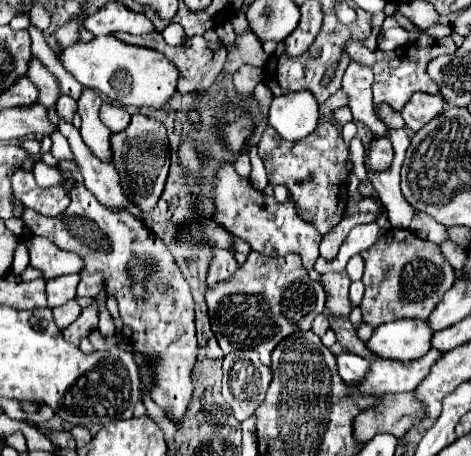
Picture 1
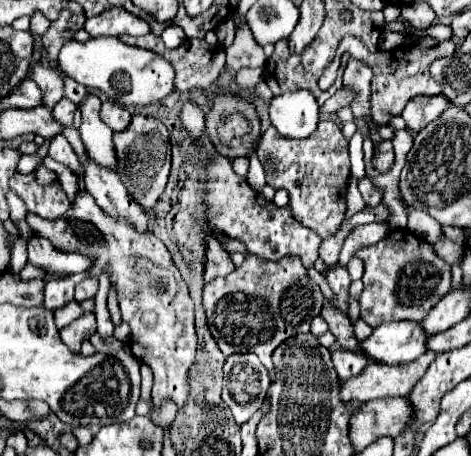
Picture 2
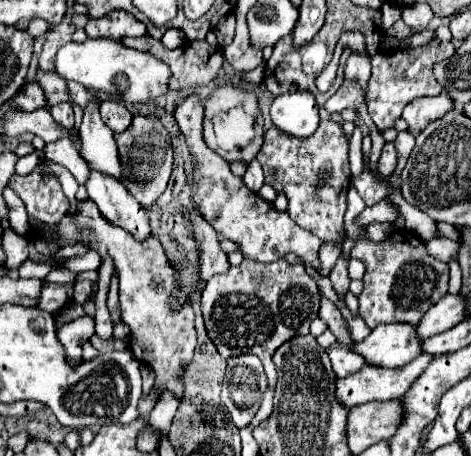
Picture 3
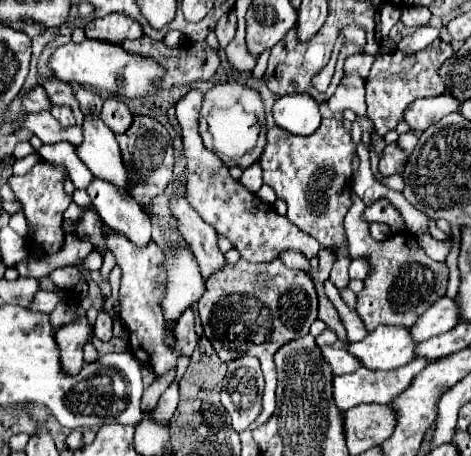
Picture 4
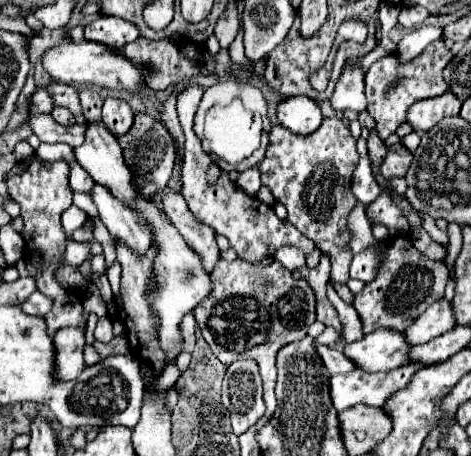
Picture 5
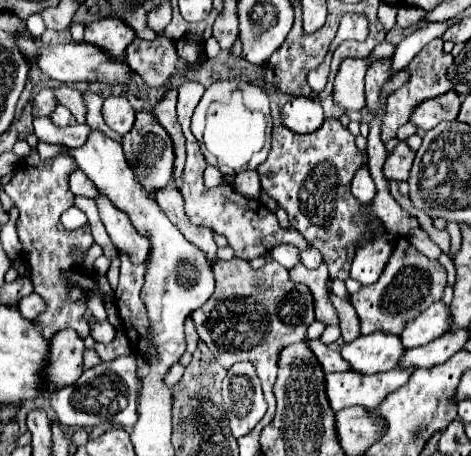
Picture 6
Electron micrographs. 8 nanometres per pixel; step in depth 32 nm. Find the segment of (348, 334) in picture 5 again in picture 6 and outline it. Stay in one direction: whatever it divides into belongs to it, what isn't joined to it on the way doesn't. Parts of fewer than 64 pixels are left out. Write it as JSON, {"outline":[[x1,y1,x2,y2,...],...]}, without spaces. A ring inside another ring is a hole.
{"outline":[[336,294,330,296,334,308,338,310,338,316,340,316,340,328,342,328,342,338,344,342,356,338,360,334,360,322,358,322,358,316,356,316,356,310,352,308,352,304,348,300,342,300,338,298]]}

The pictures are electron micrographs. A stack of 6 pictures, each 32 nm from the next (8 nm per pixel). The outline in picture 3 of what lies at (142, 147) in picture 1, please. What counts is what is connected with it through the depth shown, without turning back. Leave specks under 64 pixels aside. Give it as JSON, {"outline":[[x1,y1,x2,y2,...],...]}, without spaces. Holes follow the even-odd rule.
{"outline":[[134,116,130,128,114,136,118,142,120,162,124,168,124,186,146,210,156,202,156,198,166,190,172,174,172,142,168,130,158,118]]}

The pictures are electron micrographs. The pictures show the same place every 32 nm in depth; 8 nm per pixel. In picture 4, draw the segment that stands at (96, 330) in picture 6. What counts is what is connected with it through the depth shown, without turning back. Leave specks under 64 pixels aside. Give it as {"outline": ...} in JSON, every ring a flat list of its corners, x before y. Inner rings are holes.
{"outline":[[100,312,96,326,94,326,94,336,102,342,108,342,112,338,112,318,108,312]]}

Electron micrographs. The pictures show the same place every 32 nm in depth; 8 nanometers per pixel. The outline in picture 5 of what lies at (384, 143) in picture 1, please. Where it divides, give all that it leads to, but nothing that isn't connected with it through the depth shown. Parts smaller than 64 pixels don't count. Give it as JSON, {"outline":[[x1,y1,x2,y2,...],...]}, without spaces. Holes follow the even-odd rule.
{"outline":[[398,142,396,144,396,152,394,152,394,146,388,148,386,160,382,162,380,170,382,170,384,178,394,178,394,176,404,178,408,168,410,168,410,164,412,164,412,152,402,142]]}

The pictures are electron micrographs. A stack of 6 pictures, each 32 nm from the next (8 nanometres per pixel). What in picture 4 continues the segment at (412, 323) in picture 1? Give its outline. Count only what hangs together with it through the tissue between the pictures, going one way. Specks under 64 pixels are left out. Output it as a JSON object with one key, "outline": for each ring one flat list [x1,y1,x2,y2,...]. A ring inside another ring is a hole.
{"outline":[[376,328,362,342,346,346,346,352,356,356,368,370,394,370,408,364,414,358,412,340,408,340,408,328]]}

